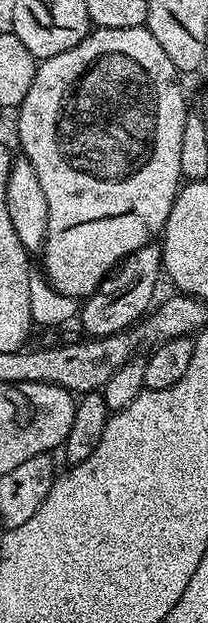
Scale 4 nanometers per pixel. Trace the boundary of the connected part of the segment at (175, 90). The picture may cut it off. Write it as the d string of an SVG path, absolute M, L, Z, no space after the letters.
M148 27L135 29L103 29L90 30L89 36L79 45L67 49L63 53L55 53L55 57L42 59L37 64L35 81L31 81L31 89L27 89L27 97L23 97L17 115L17 139L21 142L24 158L35 165L35 173L39 173L39 185L43 185L43 194L47 197L47 237L43 248L45 268L43 274L50 286L59 294L66 295L76 301L84 300L96 291L97 286L105 280L105 276L127 258L135 249L154 242L164 232L165 222L177 199L177 192L183 183L179 169L179 149L183 145L183 125L187 108L185 108L185 91L181 88L179 72L171 65L171 57L163 53L163 45L151 37Z

